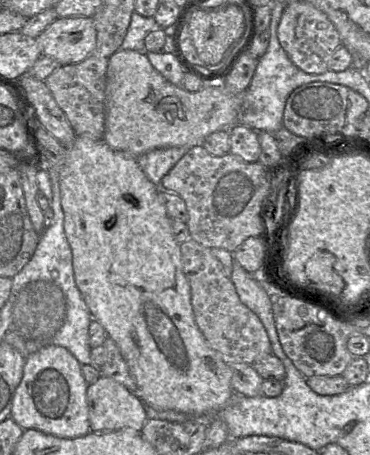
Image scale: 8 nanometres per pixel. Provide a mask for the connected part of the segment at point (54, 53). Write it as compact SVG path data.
M58 17L36 38L41 55L49 56L60 65L83 61L95 48L97 32L92 17Z

